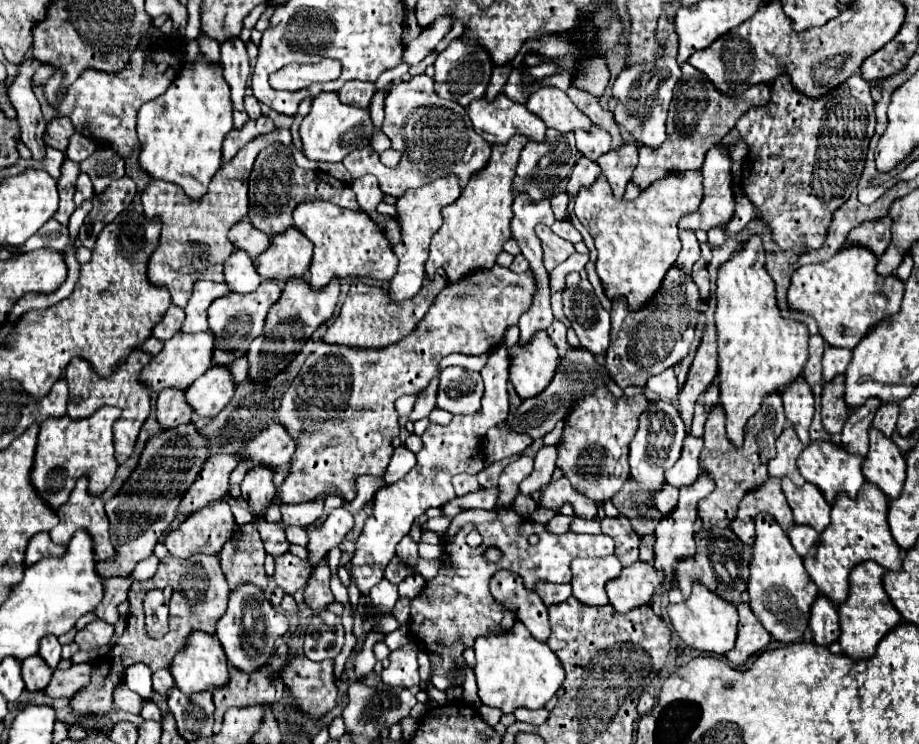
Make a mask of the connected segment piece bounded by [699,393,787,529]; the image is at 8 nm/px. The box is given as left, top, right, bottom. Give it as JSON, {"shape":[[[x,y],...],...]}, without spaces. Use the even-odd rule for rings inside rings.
{"shape":[[[769,393],[765,397],[765,403],[761,405],[761,409],[747,421],[745,425],[745,441],[743,447],[733,447],[733,443],[729,443],[727,435],[725,435],[725,413],[721,411],[721,405],[713,407],[713,411],[709,413],[709,419],[705,423],[705,447],[701,451],[701,469],[707,471],[713,479],[715,479],[715,491],[701,499],[699,503],[699,517],[703,519],[705,529],[711,529],[713,525],[717,527],[725,527],[727,523],[731,523],[735,519],[737,513],[737,505],[741,501],[741,497],[759,487],[769,475],[767,475],[767,461],[771,457],[775,457],[775,439],[781,435],[781,431],[785,429],[787,417],[785,417],[785,407],[781,401],[779,393]]]}

